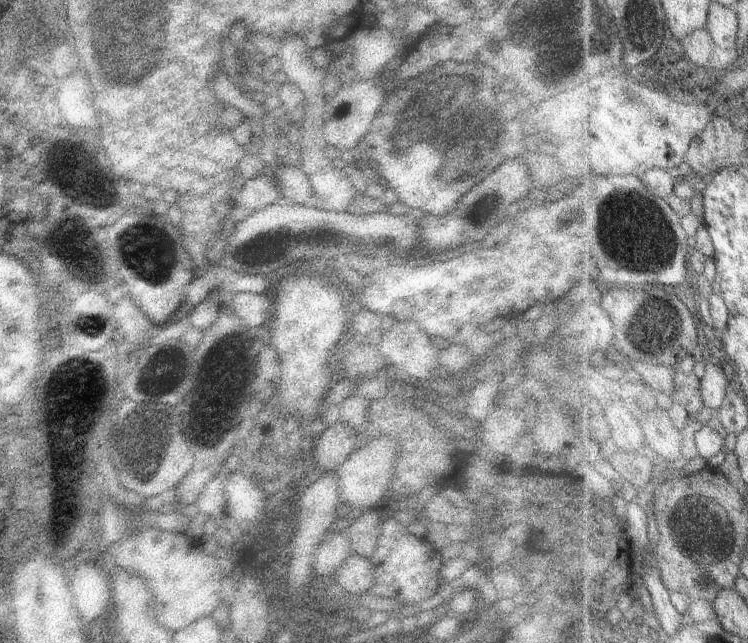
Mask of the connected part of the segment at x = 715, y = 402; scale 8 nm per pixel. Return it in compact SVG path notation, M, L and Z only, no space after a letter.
M709 361L706 363L705 375L702 378L702 394L706 408L718 410L729 396L731 378L722 364Z

